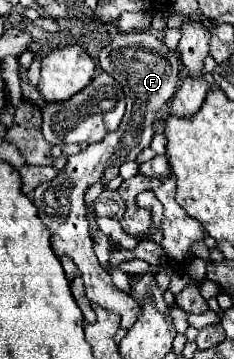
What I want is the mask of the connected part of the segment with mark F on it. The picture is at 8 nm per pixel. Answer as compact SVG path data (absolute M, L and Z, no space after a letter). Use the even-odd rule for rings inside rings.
M134 31L134 33L116 33L116 35L112 37L112 41L100 51L100 55L98 55L98 65L100 65L106 73L110 73L110 75L122 85L122 89L124 89L124 93L126 93L126 103L128 103L128 107L126 107L126 117L122 119L122 125L118 127L118 131L108 133L106 139L102 139L100 143L88 145L84 151L80 151L80 153L76 153L76 155L70 155L70 157L68 157L68 163L66 163L66 169L64 169L56 179L38 185L36 191L34 191L34 205L38 205L38 217L42 219L42 223L44 223L44 225L50 229L50 233L52 233L52 249L54 249L54 253L56 253L58 257L62 257L62 255L72 257L74 263L76 263L76 267L78 267L78 271L82 273L84 285L86 285L86 297L88 297L92 303L98 303L98 305L102 305L104 309L110 309L110 311L118 313L118 315L122 317L120 327L128 329L128 327L132 327L132 325L136 323L136 319L140 317L142 307L140 307L140 303L138 303L132 295L120 291L120 289L112 283L110 275L100 267L100 263L98 263L98 259L96 259L96 255L94 255L94 249L92 249L90 233L88 233L84 193L86 193L86 189L88 189L94 181L98 181L98 179L102 177L102 173L104 173L104 169L106 169L108 165L116 165L116 167L118 167L118 165L122 165L124 161L134 161L136 155L138 155L144 147L150 147L150 141L152 141L152 137L154 137L154 119L156 119L156 113L172 99L172 95L174 95L176 87L178 87L180 63L178 53L176 53L176 51L170 51L156 35L152 35L152 33L148 33L148 31Z

